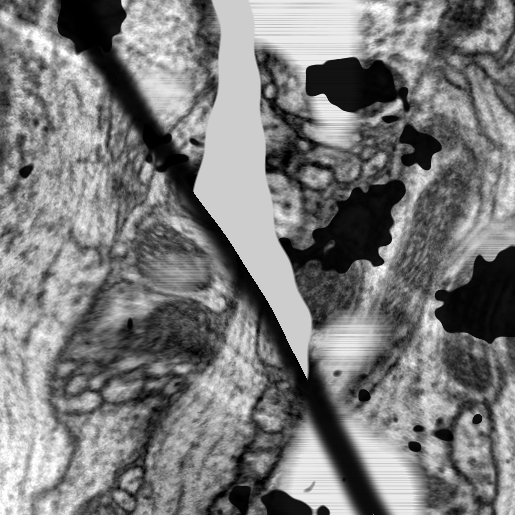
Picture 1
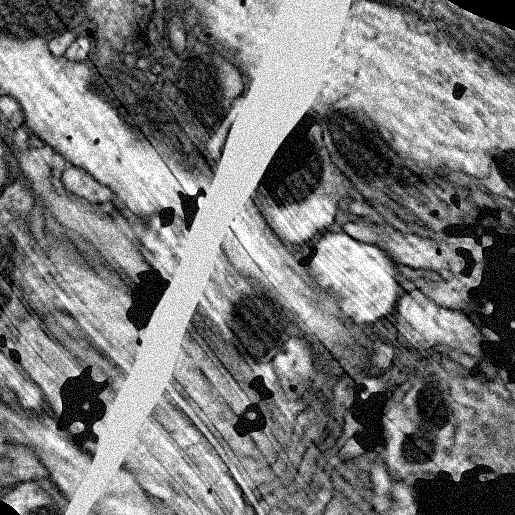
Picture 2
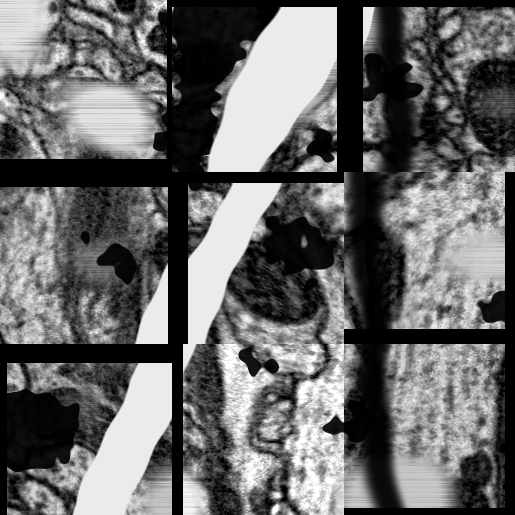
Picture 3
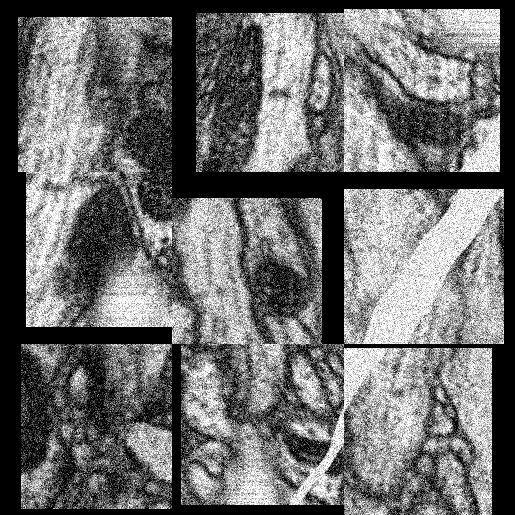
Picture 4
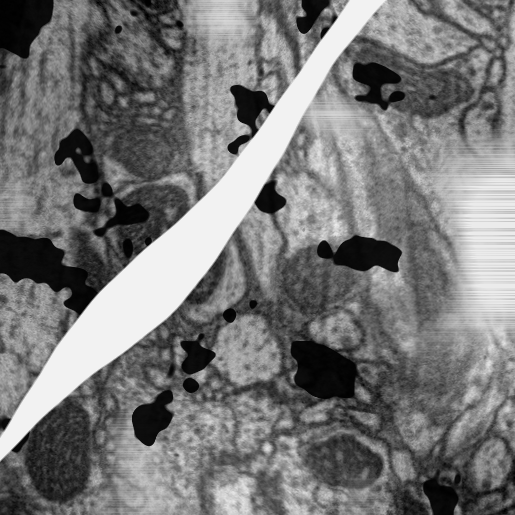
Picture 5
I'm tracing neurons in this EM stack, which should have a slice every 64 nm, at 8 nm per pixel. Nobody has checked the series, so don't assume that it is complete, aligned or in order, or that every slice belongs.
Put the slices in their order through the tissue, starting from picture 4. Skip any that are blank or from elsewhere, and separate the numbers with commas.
4, 2, 3, 5, 1

